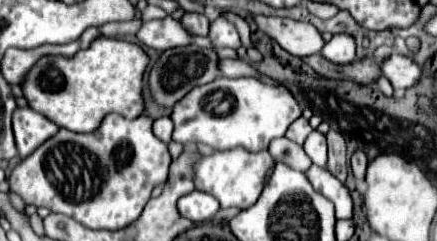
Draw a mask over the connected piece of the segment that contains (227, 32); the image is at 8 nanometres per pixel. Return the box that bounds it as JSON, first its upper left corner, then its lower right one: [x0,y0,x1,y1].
[208,17,240,49]

